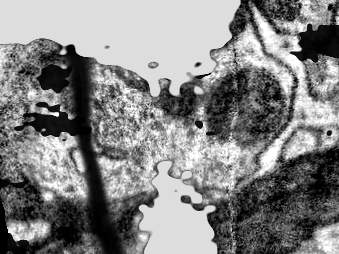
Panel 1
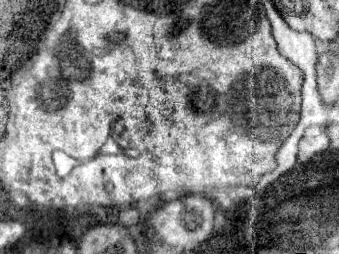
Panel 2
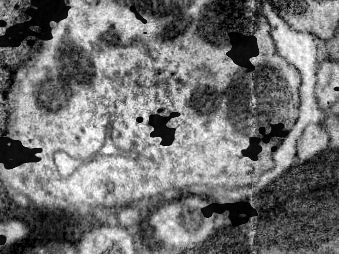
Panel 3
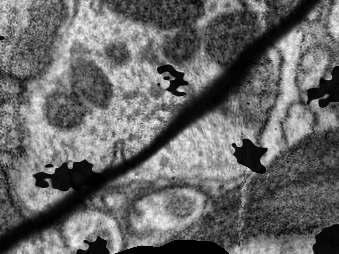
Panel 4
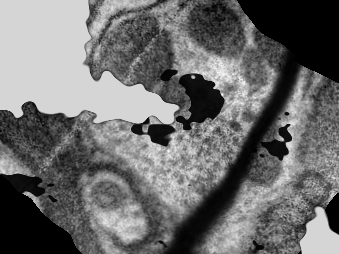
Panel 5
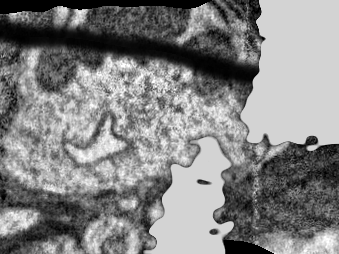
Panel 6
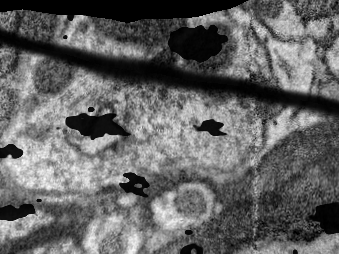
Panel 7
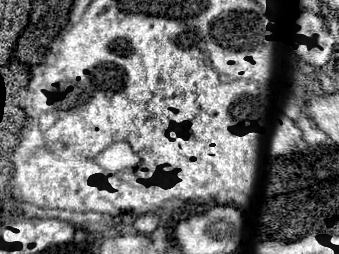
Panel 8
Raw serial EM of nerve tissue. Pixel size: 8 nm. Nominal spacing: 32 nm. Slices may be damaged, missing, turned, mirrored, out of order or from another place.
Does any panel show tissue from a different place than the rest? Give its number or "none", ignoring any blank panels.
none

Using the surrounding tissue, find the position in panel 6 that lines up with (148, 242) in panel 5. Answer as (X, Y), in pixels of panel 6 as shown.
(141, 216)

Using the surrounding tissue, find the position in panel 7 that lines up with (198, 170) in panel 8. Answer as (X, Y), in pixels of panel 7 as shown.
(170, 144)

